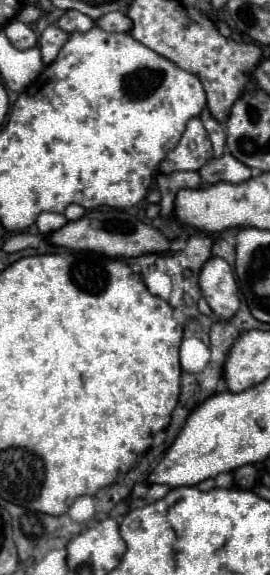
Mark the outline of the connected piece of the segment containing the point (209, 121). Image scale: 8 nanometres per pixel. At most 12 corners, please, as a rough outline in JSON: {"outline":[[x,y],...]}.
{"outline":[[202,110],[200,120],[208,130],[214,154],[224,152],[224,124]]}

